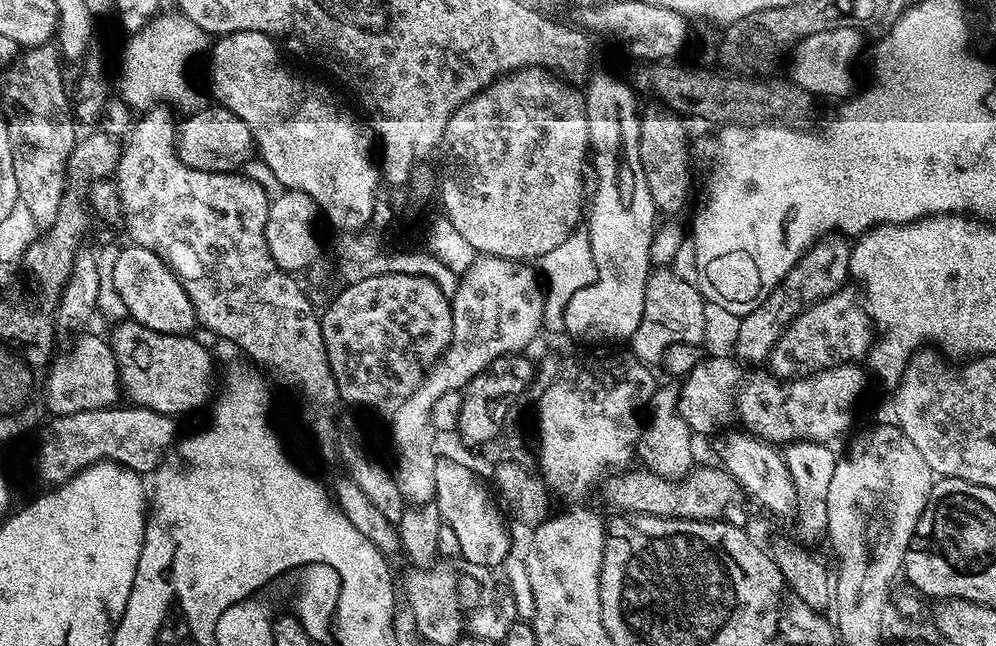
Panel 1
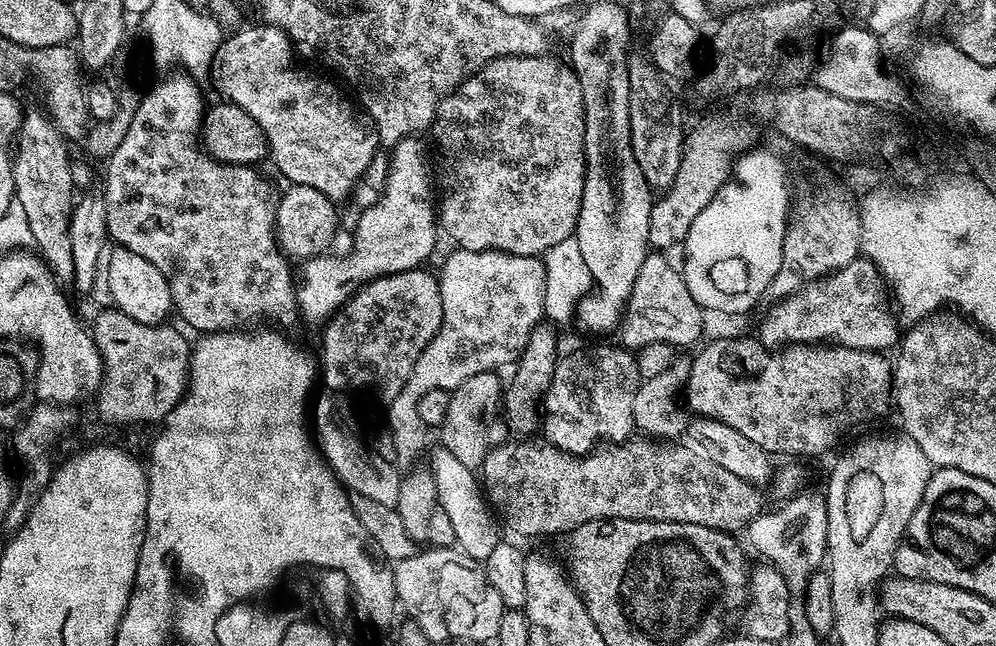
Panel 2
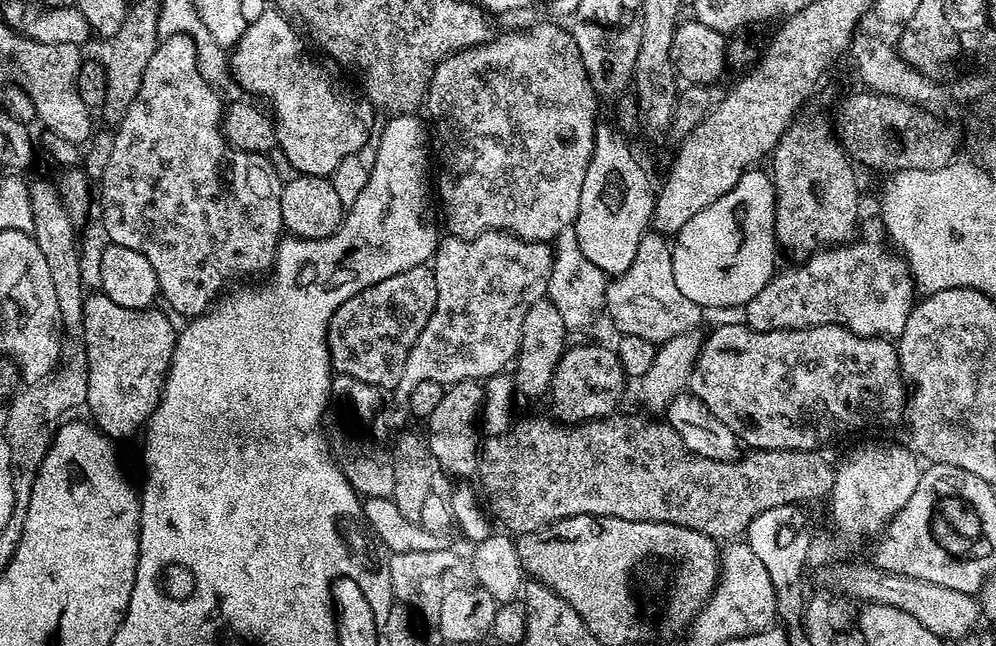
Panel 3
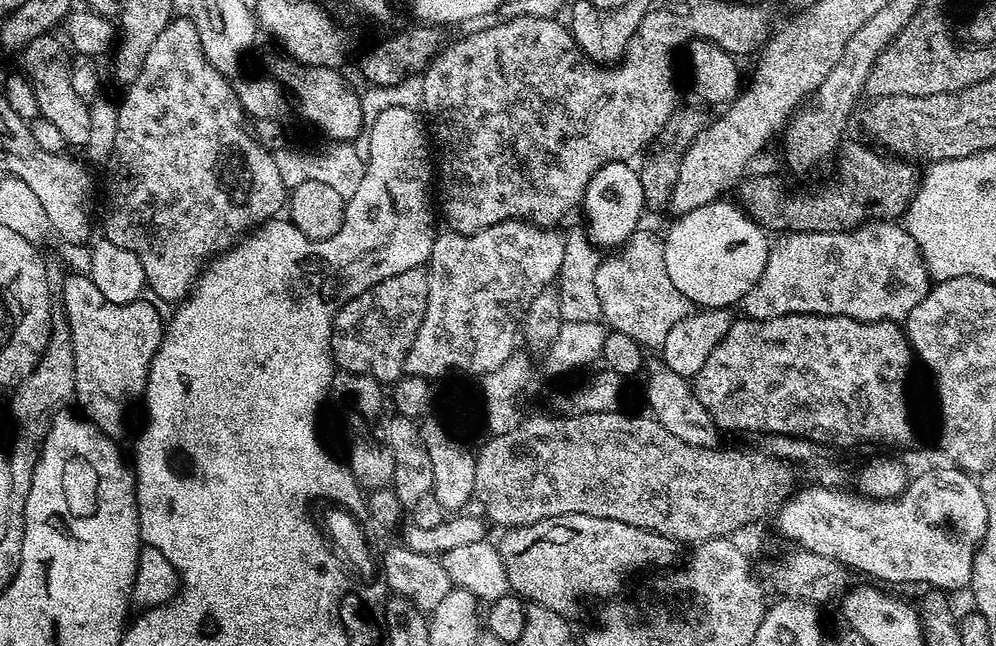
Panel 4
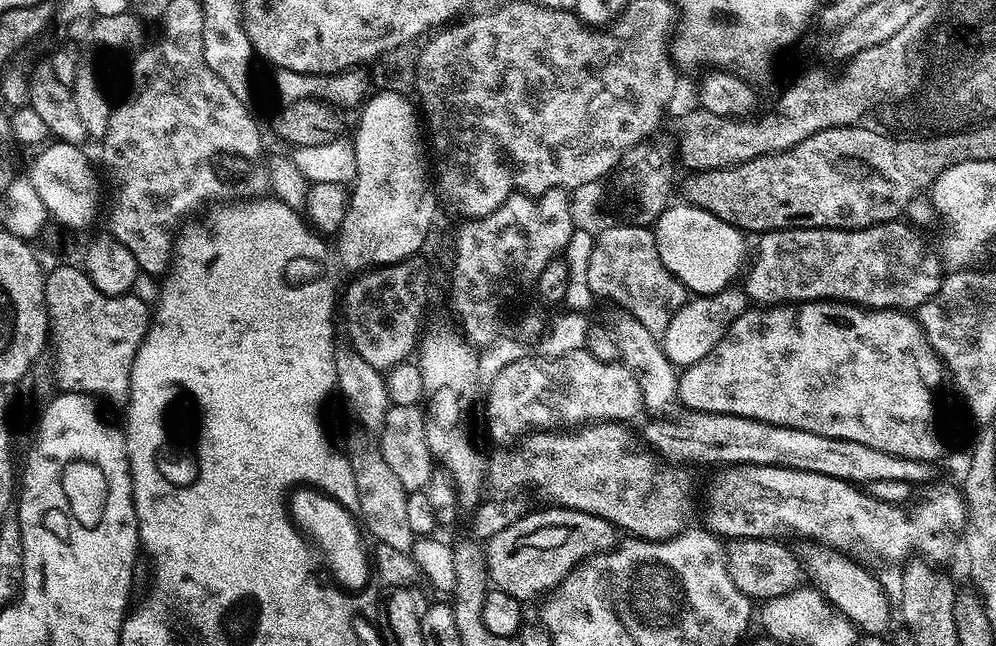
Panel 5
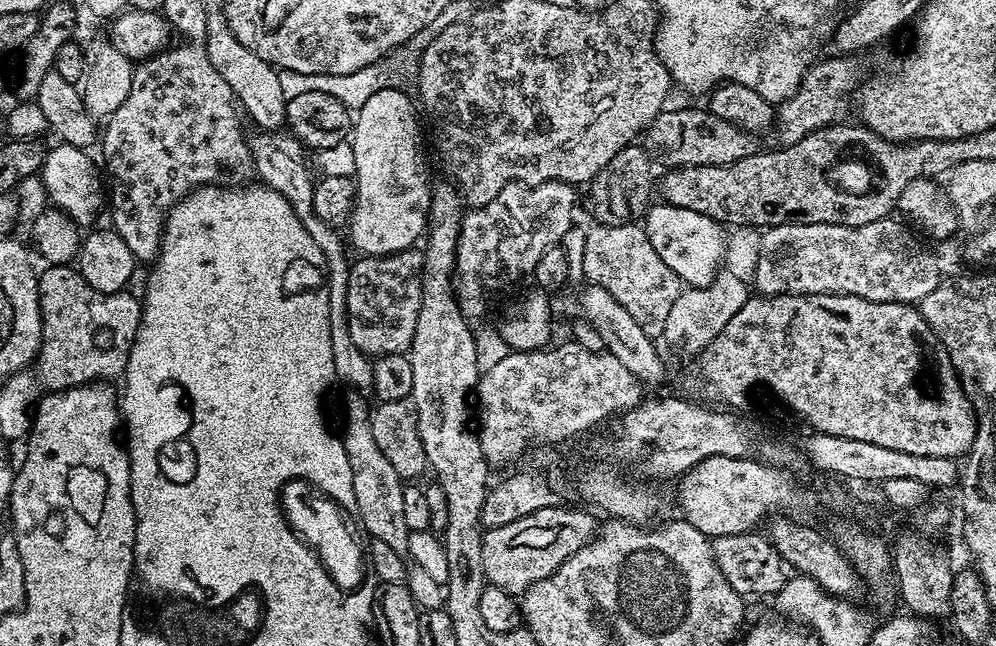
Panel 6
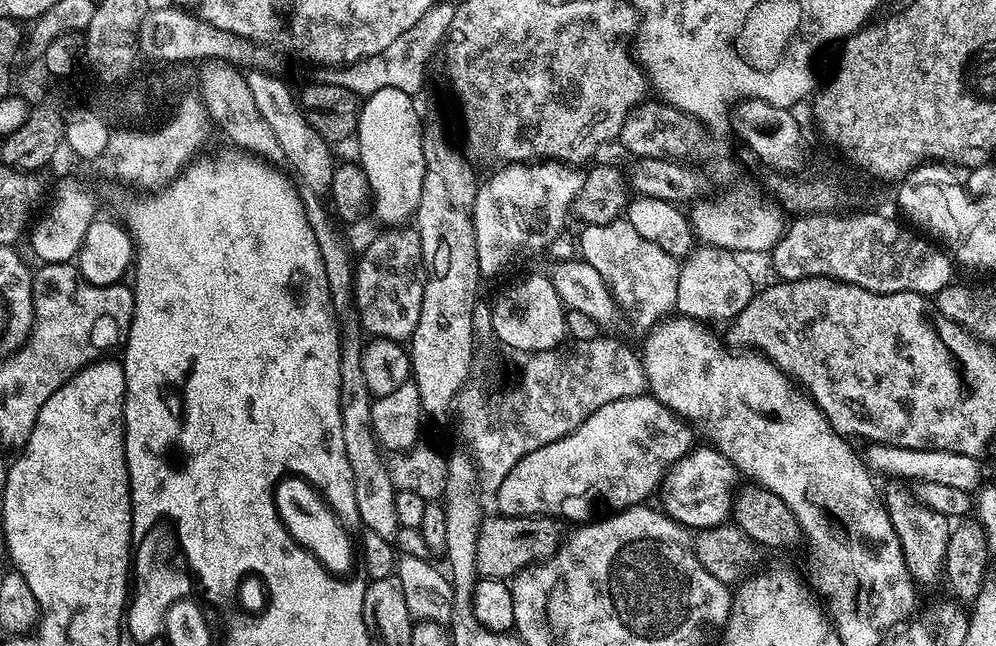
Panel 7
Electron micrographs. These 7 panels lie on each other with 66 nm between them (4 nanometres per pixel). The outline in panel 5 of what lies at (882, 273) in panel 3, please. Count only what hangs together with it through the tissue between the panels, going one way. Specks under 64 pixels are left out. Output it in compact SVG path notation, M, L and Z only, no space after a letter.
M900 220L875 224L858 230L833 228L783 228L763 233L760 245L755 245L754 259L743 277L742 291L756 306L801 304L807 300L840 300L862 308L895 308L916 310L940 289L942 260L935 251L924 245L924 240Z

